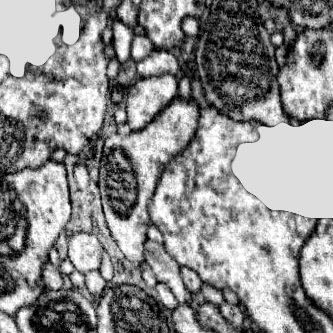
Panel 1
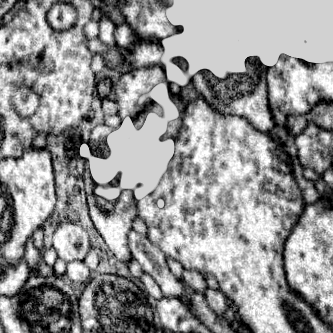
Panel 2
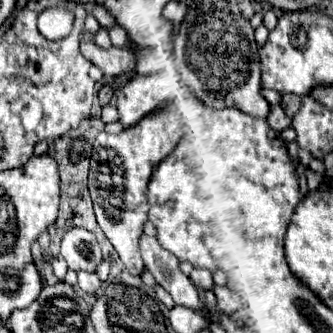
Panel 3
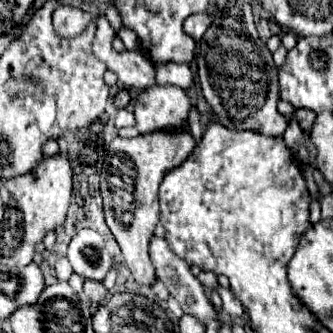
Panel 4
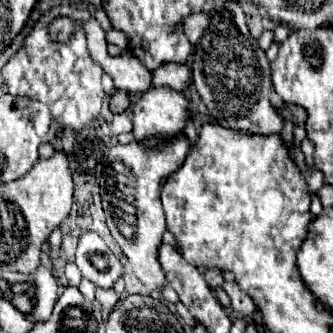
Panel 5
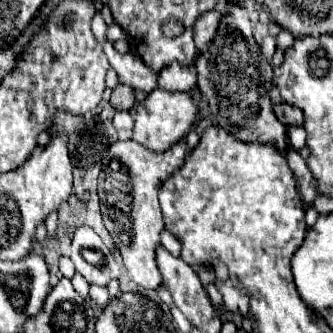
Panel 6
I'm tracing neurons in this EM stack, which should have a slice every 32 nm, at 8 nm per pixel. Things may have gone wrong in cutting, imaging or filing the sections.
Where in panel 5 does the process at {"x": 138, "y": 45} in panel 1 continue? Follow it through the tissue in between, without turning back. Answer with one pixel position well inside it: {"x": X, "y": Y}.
{"x": 114, "y": 37}

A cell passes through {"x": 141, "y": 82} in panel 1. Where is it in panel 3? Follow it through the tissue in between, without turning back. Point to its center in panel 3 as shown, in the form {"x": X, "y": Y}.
{"x": 143, "y": 95}

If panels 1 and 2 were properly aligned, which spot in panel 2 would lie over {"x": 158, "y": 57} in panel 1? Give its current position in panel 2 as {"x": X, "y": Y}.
{"x": 145, "y": 47}

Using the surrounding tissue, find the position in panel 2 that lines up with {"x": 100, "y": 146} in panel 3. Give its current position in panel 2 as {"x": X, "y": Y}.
{"x": 98, "y": 140}

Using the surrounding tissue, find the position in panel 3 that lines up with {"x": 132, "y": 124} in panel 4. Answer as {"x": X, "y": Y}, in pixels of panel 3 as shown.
{"x": 118, "y": 120}

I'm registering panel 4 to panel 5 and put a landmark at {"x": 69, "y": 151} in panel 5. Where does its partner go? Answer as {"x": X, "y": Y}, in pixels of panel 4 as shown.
{"x": 70, "y": 145}

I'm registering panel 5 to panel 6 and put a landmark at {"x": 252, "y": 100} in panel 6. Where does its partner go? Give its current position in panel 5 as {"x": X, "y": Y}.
{"x": 249, "y": 97}

